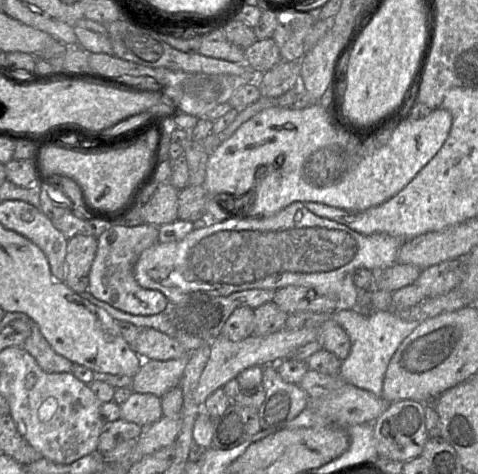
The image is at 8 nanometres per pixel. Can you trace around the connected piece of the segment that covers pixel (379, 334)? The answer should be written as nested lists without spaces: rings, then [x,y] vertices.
[[[339,308],[332,313],[332,317],[344,329],[350,340],[350,352],[341,361],[339,376],[346,383],[381,396],[384,374],[392,355],[418,322],[407,321],[393,310],[365,315],[353,309]]]

